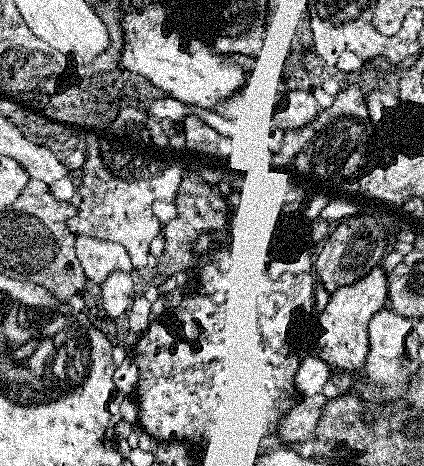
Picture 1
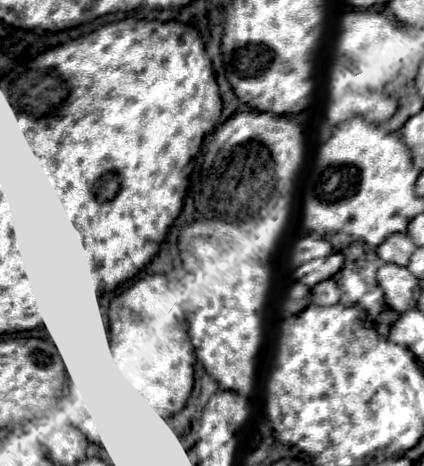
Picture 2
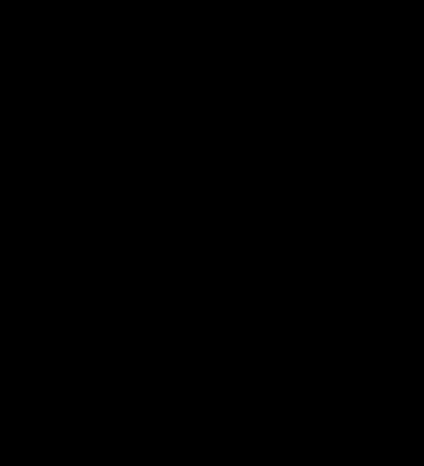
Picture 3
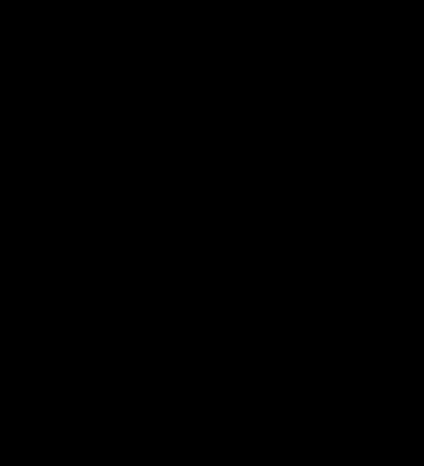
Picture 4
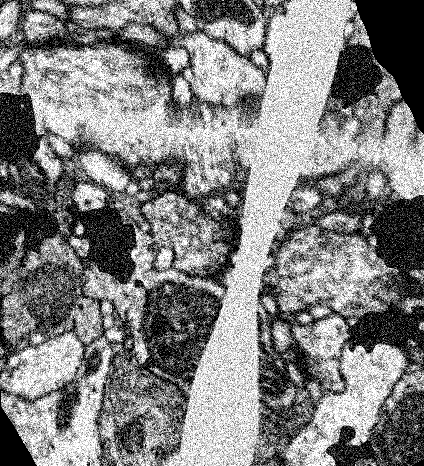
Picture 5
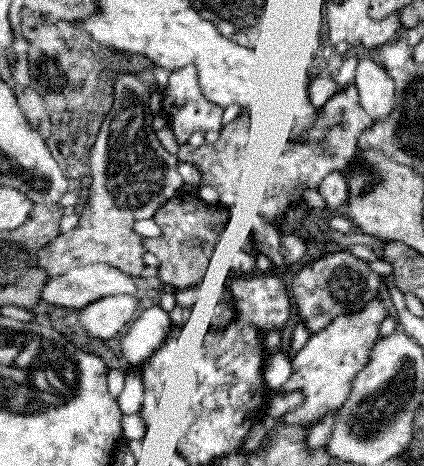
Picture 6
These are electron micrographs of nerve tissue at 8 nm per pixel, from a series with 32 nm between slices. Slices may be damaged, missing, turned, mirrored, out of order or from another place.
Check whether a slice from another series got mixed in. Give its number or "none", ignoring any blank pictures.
2

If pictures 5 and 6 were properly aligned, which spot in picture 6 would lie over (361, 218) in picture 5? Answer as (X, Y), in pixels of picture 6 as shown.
(315, 207)

